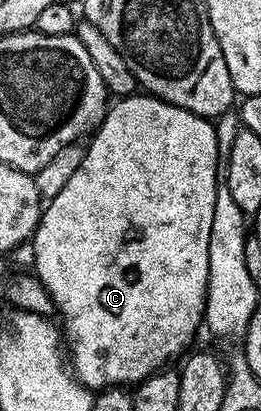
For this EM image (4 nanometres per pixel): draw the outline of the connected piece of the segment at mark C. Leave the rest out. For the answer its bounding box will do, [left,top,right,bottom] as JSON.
[32,93,220,389]

